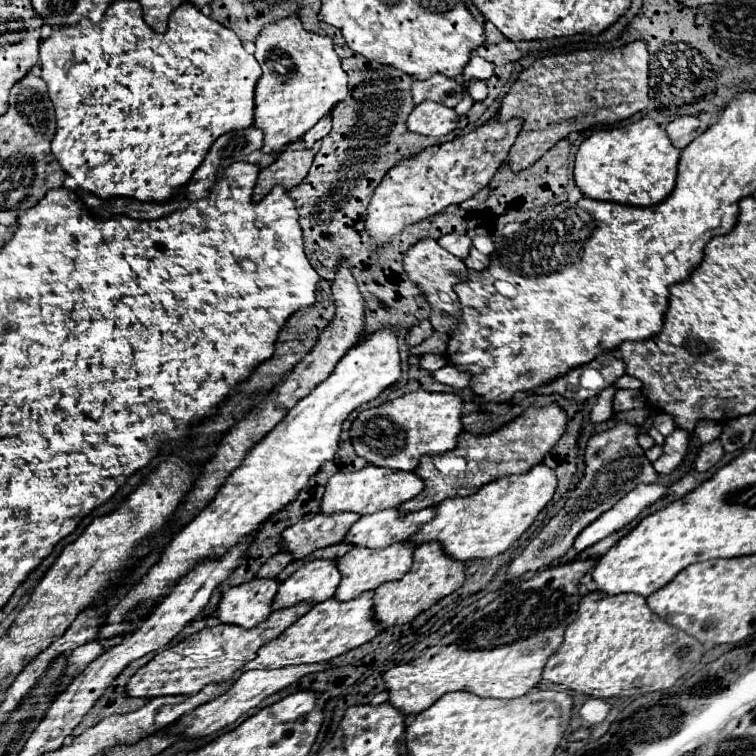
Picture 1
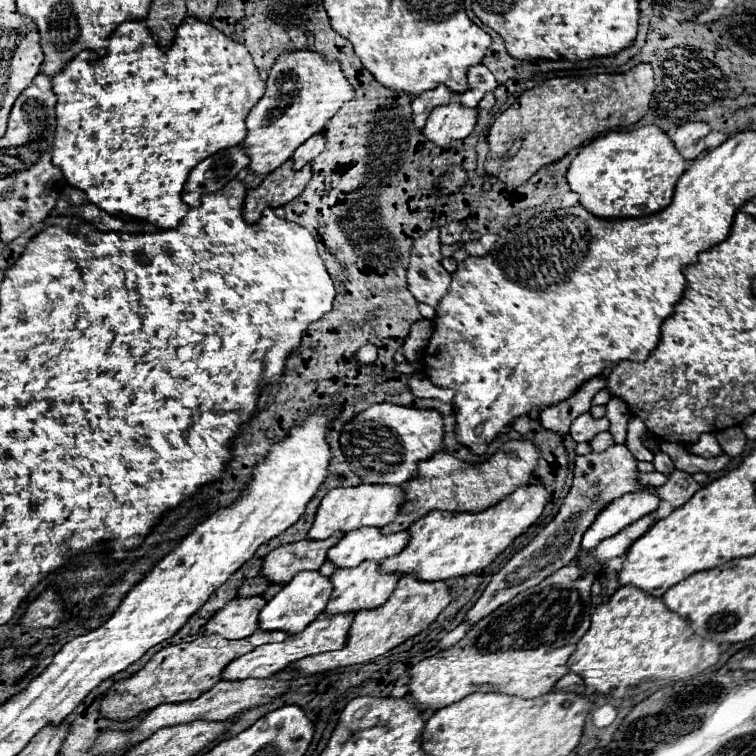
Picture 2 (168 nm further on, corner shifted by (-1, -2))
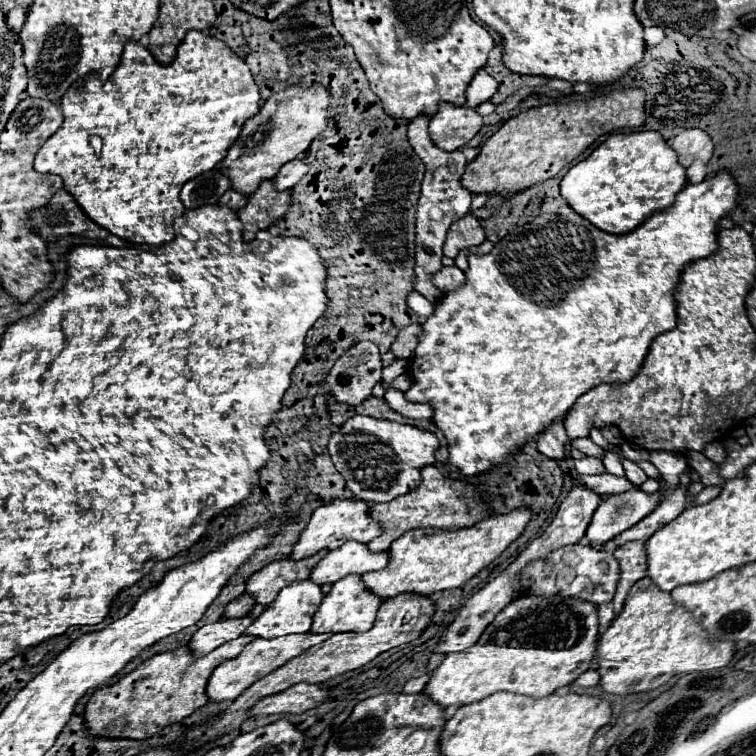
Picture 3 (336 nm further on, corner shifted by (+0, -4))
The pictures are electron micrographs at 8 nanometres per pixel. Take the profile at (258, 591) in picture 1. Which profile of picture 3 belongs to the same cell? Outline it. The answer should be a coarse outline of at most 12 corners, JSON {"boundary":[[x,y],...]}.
{"boundary":[[251,615],[221,617],[201,627],[189,647],[209,653],[237,639],[253,623]]}

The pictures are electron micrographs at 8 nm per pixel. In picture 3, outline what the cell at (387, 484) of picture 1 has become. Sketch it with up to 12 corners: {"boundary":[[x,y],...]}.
{"boundary":[[333,499],[313,511],[293,559],[381,535],[363,499]]}

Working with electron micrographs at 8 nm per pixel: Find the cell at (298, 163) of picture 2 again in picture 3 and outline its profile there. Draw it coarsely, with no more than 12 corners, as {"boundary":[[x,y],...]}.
{"boundary":[[305,159],[289,161],[279,169],[275,187],[291,189],[307,171]]}

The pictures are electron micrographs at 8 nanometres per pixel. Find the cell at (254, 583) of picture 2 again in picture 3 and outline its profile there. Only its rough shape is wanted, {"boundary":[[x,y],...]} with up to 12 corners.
{"boundary":[[243,593],[227,603],[225,617],[243,617],[255,597]]}

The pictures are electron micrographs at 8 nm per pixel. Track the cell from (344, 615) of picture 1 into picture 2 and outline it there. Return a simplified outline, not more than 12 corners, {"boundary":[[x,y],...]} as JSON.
{"boundary":[[322,613],[304,631],[234,659],[222,679],[266,679],[342,649],[352,613]]}

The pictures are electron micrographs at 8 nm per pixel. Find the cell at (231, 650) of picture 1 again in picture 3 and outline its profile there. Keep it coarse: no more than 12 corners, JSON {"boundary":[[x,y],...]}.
{"boundary":[[251,635],[201,657],[147,659],[85,707],[99,737],[149,739],[209,701],[213,669]]}

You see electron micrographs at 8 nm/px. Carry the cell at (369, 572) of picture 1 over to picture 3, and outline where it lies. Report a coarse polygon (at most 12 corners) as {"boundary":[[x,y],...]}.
{"boundary":[[361,575],[333,583],[311,633],[367,631],[381,597]]}

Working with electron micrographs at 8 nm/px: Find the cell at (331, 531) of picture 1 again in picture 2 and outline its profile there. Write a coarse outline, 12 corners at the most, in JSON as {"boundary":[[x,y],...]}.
{"boundary":[[342,539],[298,541],[270,551],[262,565],[268,583],[286,585],[316,571]]}

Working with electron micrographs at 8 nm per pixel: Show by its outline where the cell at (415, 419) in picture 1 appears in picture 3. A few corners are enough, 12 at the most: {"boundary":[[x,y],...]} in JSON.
{"boundary":[[349,417],[329,455],[357,499],[395,499],[435,463],[431,431]]}

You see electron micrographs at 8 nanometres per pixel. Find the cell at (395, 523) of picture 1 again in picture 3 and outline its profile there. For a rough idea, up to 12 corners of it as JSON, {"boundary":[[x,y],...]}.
{"boundary":[[347,541],[313,569],[317,585],[387,567],[389,551]]}

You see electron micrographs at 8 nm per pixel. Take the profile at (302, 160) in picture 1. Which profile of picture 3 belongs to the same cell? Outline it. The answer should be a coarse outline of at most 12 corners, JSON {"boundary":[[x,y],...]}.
{"boundary":[[263,181],[237,211],[243,239],[267,229],[291,205],[291,189]]}

